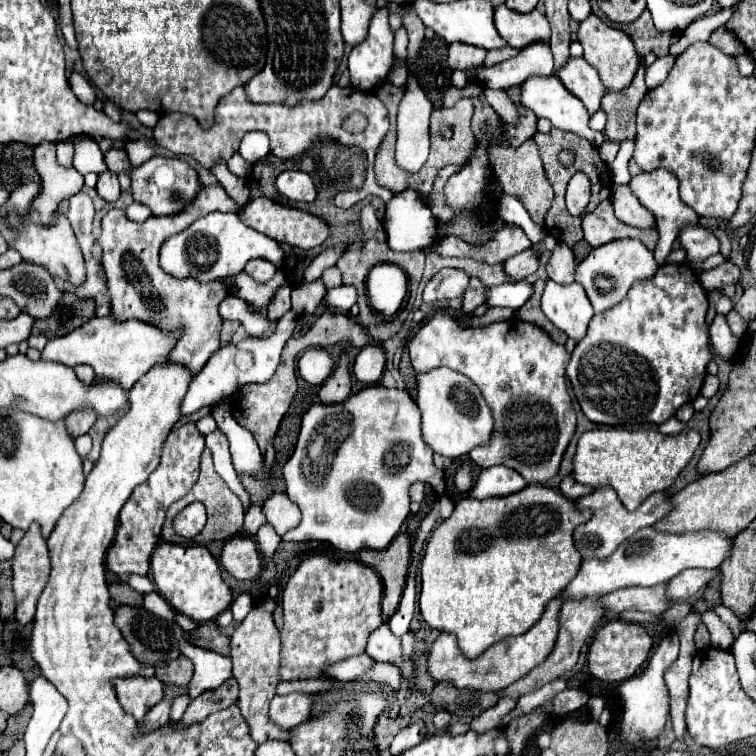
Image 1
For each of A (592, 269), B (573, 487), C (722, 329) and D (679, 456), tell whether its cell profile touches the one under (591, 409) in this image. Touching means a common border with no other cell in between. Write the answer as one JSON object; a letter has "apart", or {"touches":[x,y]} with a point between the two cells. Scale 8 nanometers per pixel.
{"A":{"touches":[627,292]},"B":"apart","C":{"touches":[709,340]},"D":{"touches":[613,427]}}

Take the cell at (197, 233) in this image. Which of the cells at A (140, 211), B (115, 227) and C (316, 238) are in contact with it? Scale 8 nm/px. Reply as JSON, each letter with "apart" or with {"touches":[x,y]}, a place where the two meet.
{"A":"apart","B":{"touches":[178,232]},"C":{"touches":[256,230]}}

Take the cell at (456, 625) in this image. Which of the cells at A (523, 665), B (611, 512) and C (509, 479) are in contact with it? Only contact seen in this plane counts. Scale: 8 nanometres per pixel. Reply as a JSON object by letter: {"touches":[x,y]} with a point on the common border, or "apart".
{"A":{"touches":[498,640]},"B":{"touches":[579,525]},"C":{"touches":[496,496]}}

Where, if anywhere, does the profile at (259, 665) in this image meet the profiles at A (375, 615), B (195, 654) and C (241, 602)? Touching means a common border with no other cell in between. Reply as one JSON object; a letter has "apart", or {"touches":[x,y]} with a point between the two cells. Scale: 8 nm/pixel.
{"A":{"touches":[279,656]},"B":{"touches":[231,666]},"C":{"touches":[246,616]}}

